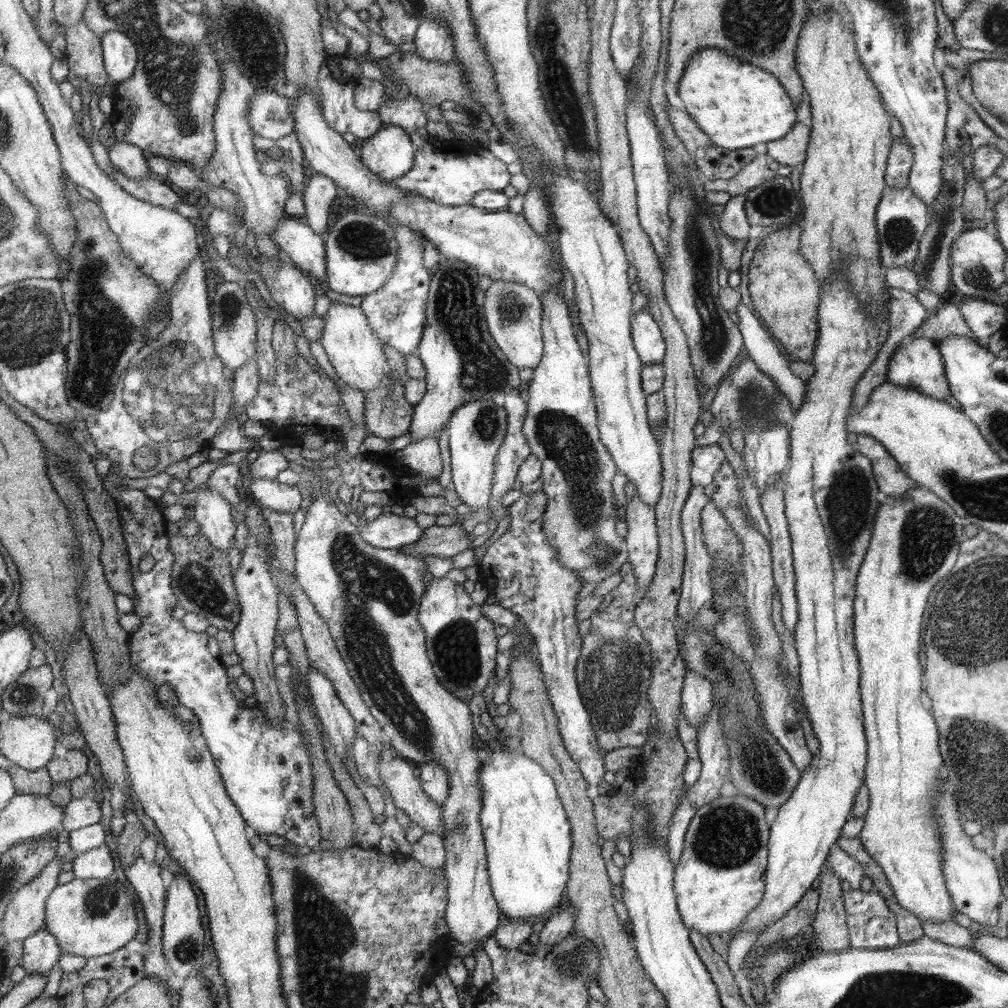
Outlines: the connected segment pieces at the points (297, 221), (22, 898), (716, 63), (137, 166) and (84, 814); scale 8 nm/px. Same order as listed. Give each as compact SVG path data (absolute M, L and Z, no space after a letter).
M285 215L279 225L269 232L281 248L283 257L304 272L310 272L322 284L328 283L326 242L300 217Z
M56 854L42 873L16 891L4 922L3 935L8 943L24 941L46 926L46 902L58 886L60 858Z
M700 50L694 56L680 77L678 93L687 108L685 111L714 144L728 150L762 148L763 144L791 132L797 123L796 105L779 79L722 50Z
M117 140L108 150L113 168L123 170L128 178L142 180L149 176L148 155L140 147Z
M91 793L75 795L63 810L62 830L69 833L93 826L102 820L102 806Z

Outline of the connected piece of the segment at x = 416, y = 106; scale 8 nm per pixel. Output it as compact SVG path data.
M385 92L385 97L382 99L382 105L378 107L376 114L382 119L382 126L394 125L404 127L407 133L410 134L416 128L426 127L425 112L422 112L422 103L419 98L409 94L404 99L392 100L388 97L389 93Z

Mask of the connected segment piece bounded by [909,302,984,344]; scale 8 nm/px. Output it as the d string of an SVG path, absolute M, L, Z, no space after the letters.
M943 302L941 307L930 312L922 323L922 327L918 327L916 333L910 336L909 340L928 338L939 344L944 342L944 338L952 338L952 336L970 338L972 342L984 342L972 335L972 330L968 327L960 308L958 308L958 302Z

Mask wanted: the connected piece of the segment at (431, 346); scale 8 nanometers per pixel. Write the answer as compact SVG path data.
M442 257L439 261L439 264L440 266L438 269L431 275L431 293L429 294L427 300L426 322L424 324L422 340L420 340L420 344L418 346L417 355L420 358L420 361L422 361L422 365L424 365L424 369L426 369L426 377L424 378L424 382L426 382L427 389L425 395L414 406L415 412L413 414L411 428L409 430L412 443L416 443L424 438L429 437L438 439L440 437L440 433L442 432L442 428L447 426L446 422L451 420L452 414L454 414L455 411L460 408L460 406L464 405L465 402L482 400L485 398L486 400L493 400L494 404L498 406L503 406L506 396L508 396L508 394L510 394L514 388L518 388L518 386L523 383L522 380L520 380L519 368L511 364L510 360L508 360L504 352L500 350L495 340L492 339L491 332L488 331L486 316L483 312L486 303L486 291L480 289L480 286L478 285L478 282L481 279L481 275L477 271L474 271L468 263L456 261L455 259Z

